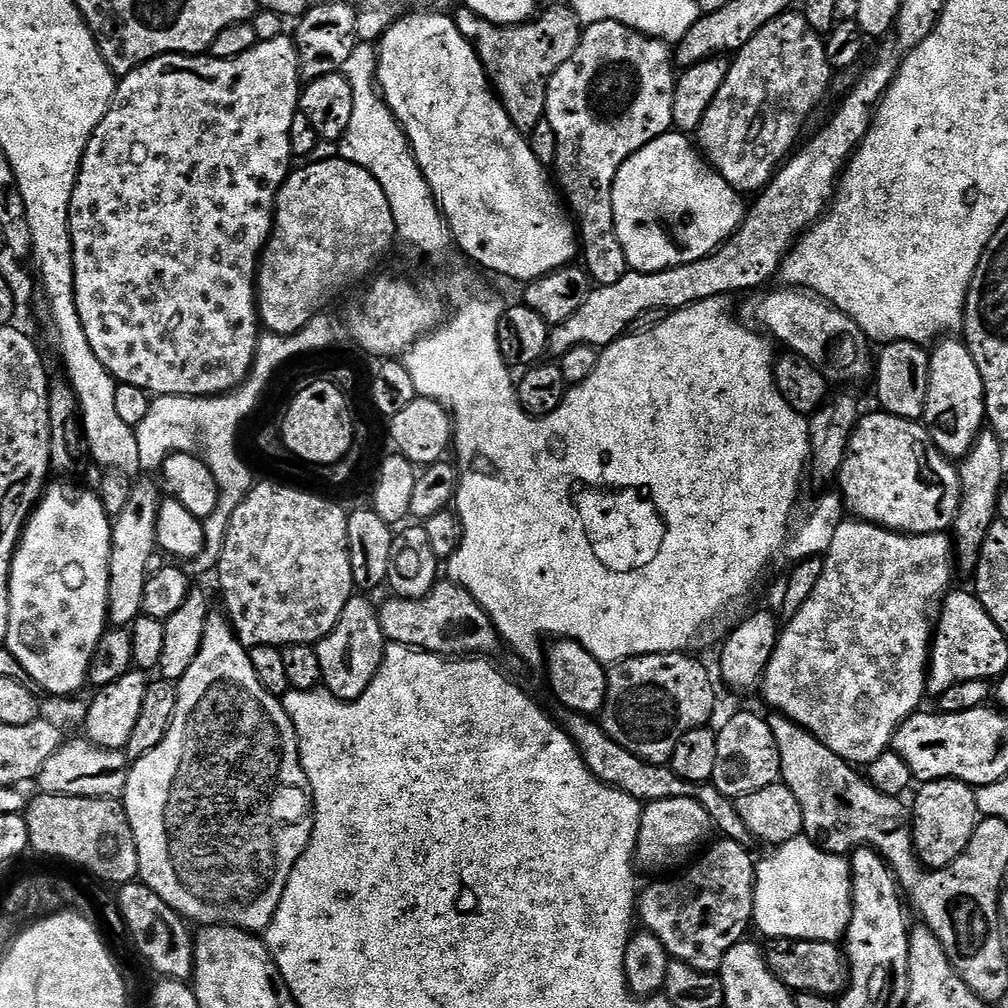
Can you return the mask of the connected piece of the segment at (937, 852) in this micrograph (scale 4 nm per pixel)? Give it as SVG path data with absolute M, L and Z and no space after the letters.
M929 780L919 787L915 789L916 801L910 804L910 831L916 858L928 870L948 868L966 850L982 819L976 789L961 780Z

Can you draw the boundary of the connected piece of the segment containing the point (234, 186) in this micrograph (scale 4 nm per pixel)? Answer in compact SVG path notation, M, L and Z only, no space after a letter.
M281 34L278 38L259 41L246 54L229 60L219 60L211 54L197 54L186 56L183 54L169 54L155 56L150 62L138 66L132 72L122 77L116 85L116 96L112 105L108 107L106 118L94 130L90 142L86 146L86 154L80 163L78 178L74 186L74 194L70 198L70 234L72 235L72 257L74 258L74 294L78 306L78 318L82 318L82 330L86 330L86 338L90 341L90 350L98 354L98 362L106 366L106 370L115 380L122 384L138 386L146 390L153 397L157 396L223 396L225 392L231 392L244 383L245 378L252 373L252 364L256 361L256 346L261 343L262 325L260 313L256 307L256 274L260 262L260 256L268 247L268 237L272 235L274 213L276 210L276 196L280 187L288 179L290 169L294 164L294 157L290 150L290 122L294 122L300 106L300 94L302 91L302 77L300 74L300 59L296 49L295 39L291 35Z

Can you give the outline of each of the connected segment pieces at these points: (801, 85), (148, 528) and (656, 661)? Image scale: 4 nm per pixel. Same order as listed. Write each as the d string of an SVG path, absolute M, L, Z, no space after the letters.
M789 10L783 12L778 18L766 22L766 26L762 26L762 30L758 30L758 34L754 34L754 38L750 38L750 42L746 42L746 46L742 46L742 50L731 57L726 82L722 82L722 90L718 90L718 94L714 94L714 102L710 102L710 110L706 110L706 118L702 118L700 123L698 148L704 159L715 168L716 173L722 178L726 178L728 185L735 188L737 192L756 194L763 190L771 182L773 176L776 175L776 169L781 167L789 156L793 155L794 149L801 143L802 137L805 135L804 127L807 126L808 119L815 114L816 107L823 102L824 95L828 92L828 83L831 82L832 76L834 76L834 70L826 58L824 42L825 37L817 34L810 26L810 22L806 22L803 11Z
M137 479L122 512L112 520L112 549L110 550L110 590L108 618L113 625L131 626L142 615L142 594L149 578L150 558L157 555L156 523L162 499L162 488L152 480Z
M692 654L635 656L607 669L608 689L602 713L606 734L618 746L626 746L630 754L651 764L667 765L682 734L705 727L716 708L716 688L707 666L688 655Z

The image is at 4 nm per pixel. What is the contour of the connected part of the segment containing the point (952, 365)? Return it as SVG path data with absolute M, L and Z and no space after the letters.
M944 338L936 346L928 357L930 382L922 423L928 429L933 448L938 449L943 456L959 458L968 453L977 434L986 424L982 374L978 374L978 366L974 366L968 345L959 339Z

